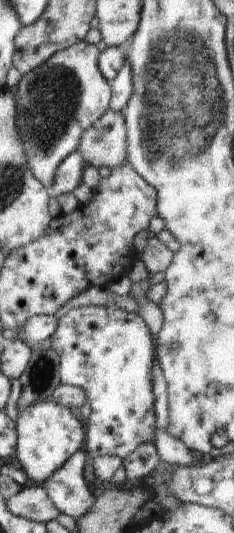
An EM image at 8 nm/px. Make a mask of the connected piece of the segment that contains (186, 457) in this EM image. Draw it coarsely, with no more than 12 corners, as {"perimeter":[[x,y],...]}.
{"perimeter":[[156,426],[152,443],[169,465],[193,466],[191,450]]}

